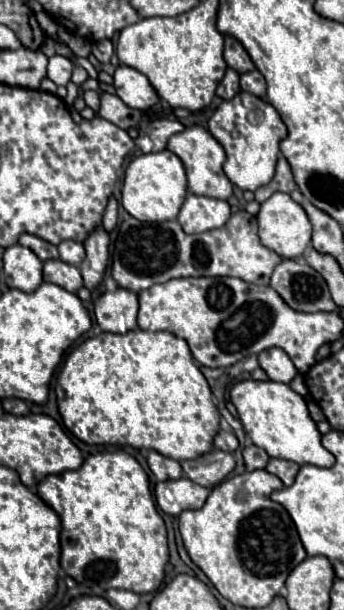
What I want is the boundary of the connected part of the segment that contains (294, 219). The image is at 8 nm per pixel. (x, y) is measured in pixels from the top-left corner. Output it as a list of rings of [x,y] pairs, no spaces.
[[[274,192],[266,202],[260,204],[260,212],[256,214],[258,220],[258,236],[264,246],[278,252],[282,258],[300,258],[304,250],[312,242],[312,224],[304,208],[290,198],[290,194]]]

